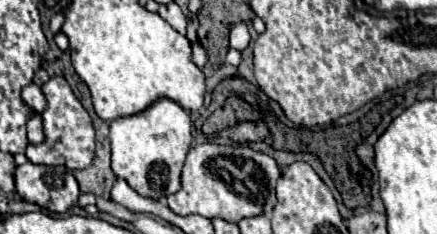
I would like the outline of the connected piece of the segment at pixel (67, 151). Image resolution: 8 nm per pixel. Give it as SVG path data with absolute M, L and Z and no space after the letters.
M52 76L46 84L42 84L42 92L46 96L46 110L42 112L44 120L44 142L42 144L28 144L26 158L32 164L46 164L46 166L66 166L68 170L86 168L94 160L94 126L92 118L84 110L84 106L72 94L64 76Z

